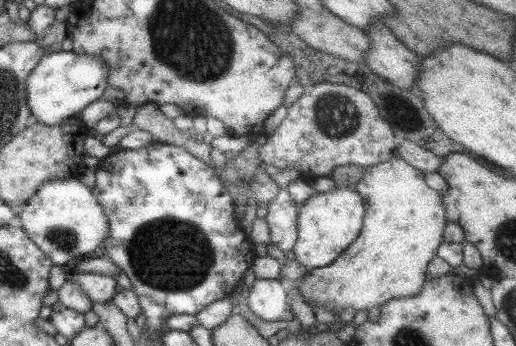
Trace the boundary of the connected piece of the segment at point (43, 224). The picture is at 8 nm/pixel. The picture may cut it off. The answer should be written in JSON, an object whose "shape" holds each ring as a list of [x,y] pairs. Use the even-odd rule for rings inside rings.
{"shape":[[[77,178],[56,179],[44,182],[40,188],[36,190],[36,194],[32,198],[28,198],[27,202],[20,206],[17,211],[17,223],[28,233],[28,238],[34,241],[40,250],[48,256],[54,265],[64,266],[72,260],[80,260],[85,256],[93,256],[101,253],[102,242],[110,232],[110,224],[104,208],[100,203],[96,202],[96,197],[92,193],[90,187],[86,187]]]}

